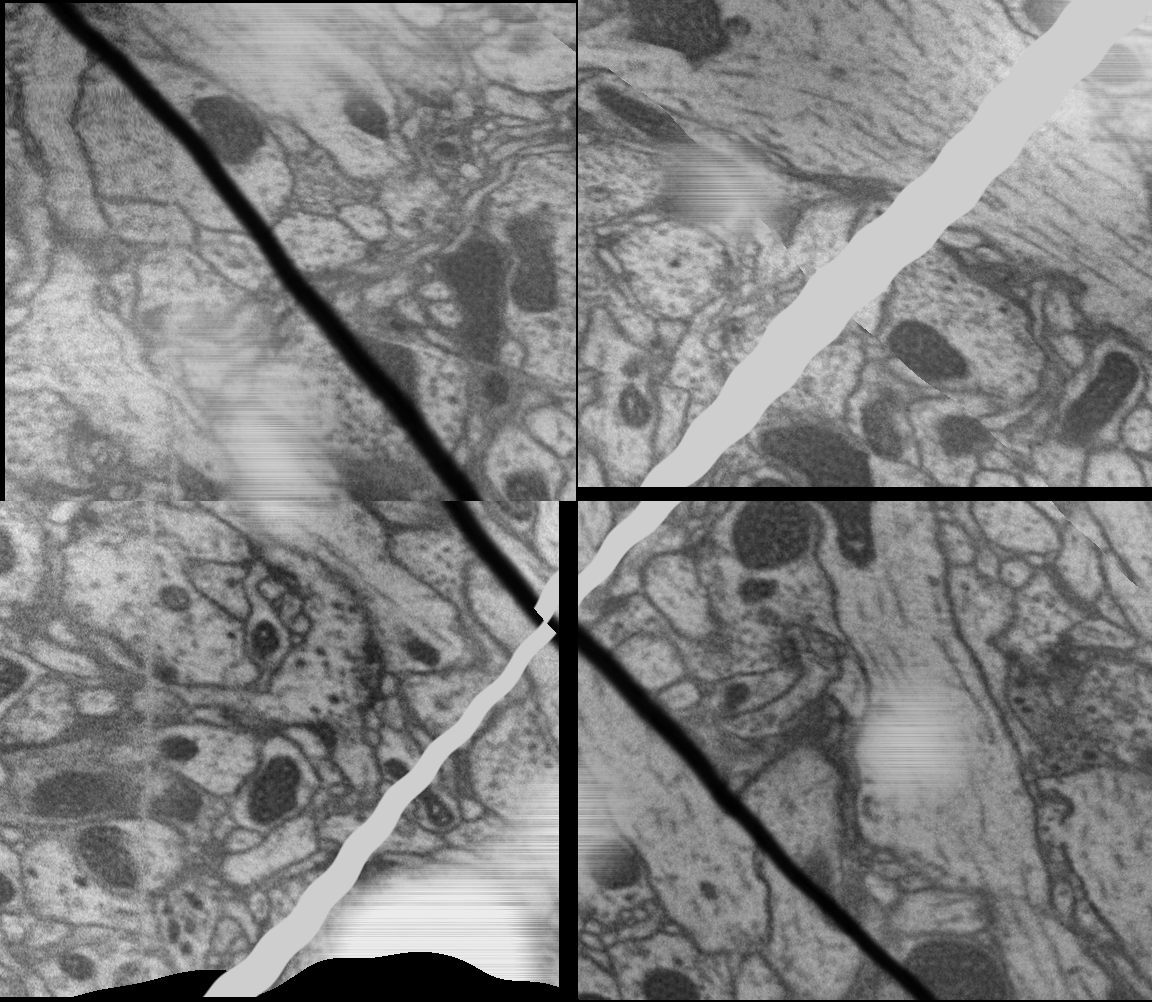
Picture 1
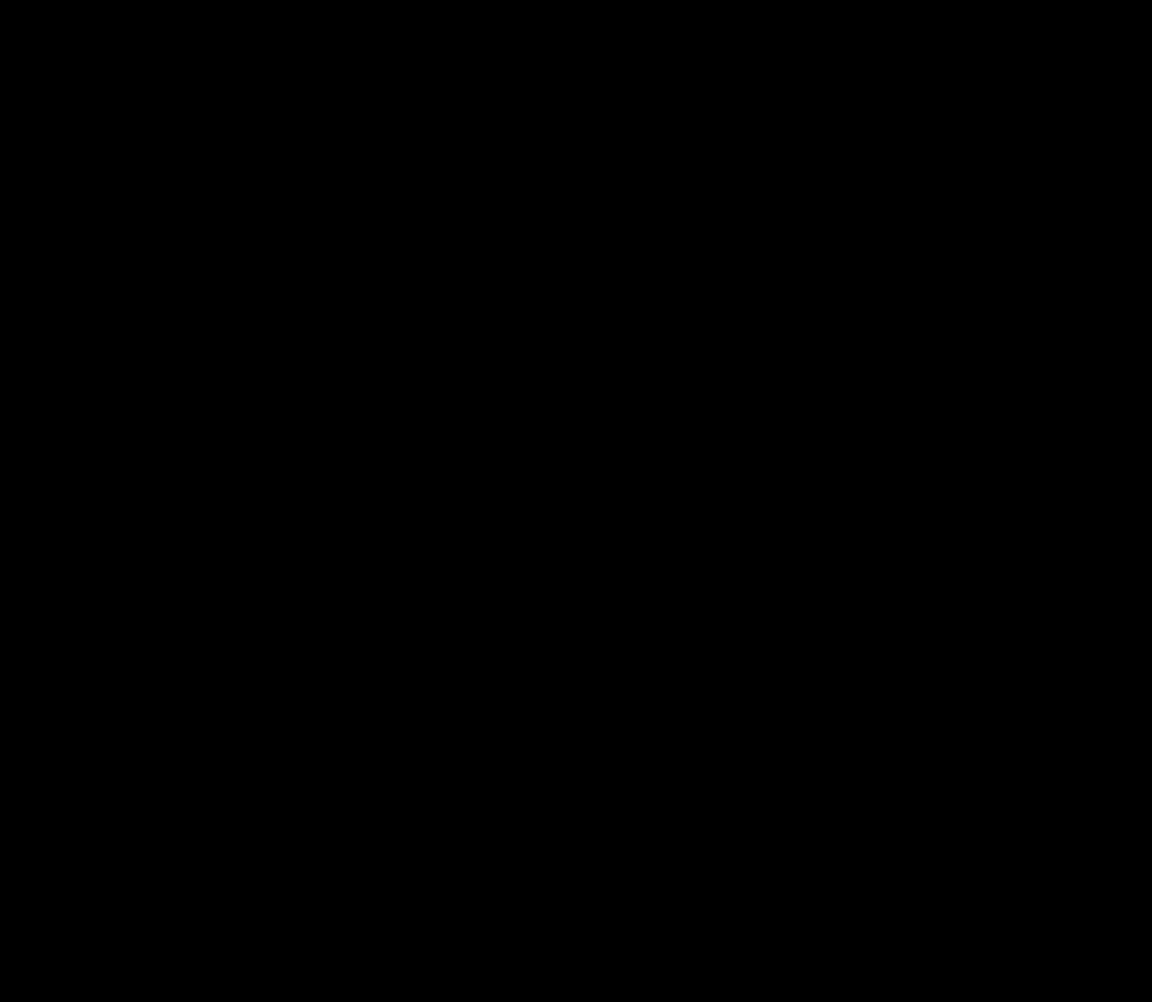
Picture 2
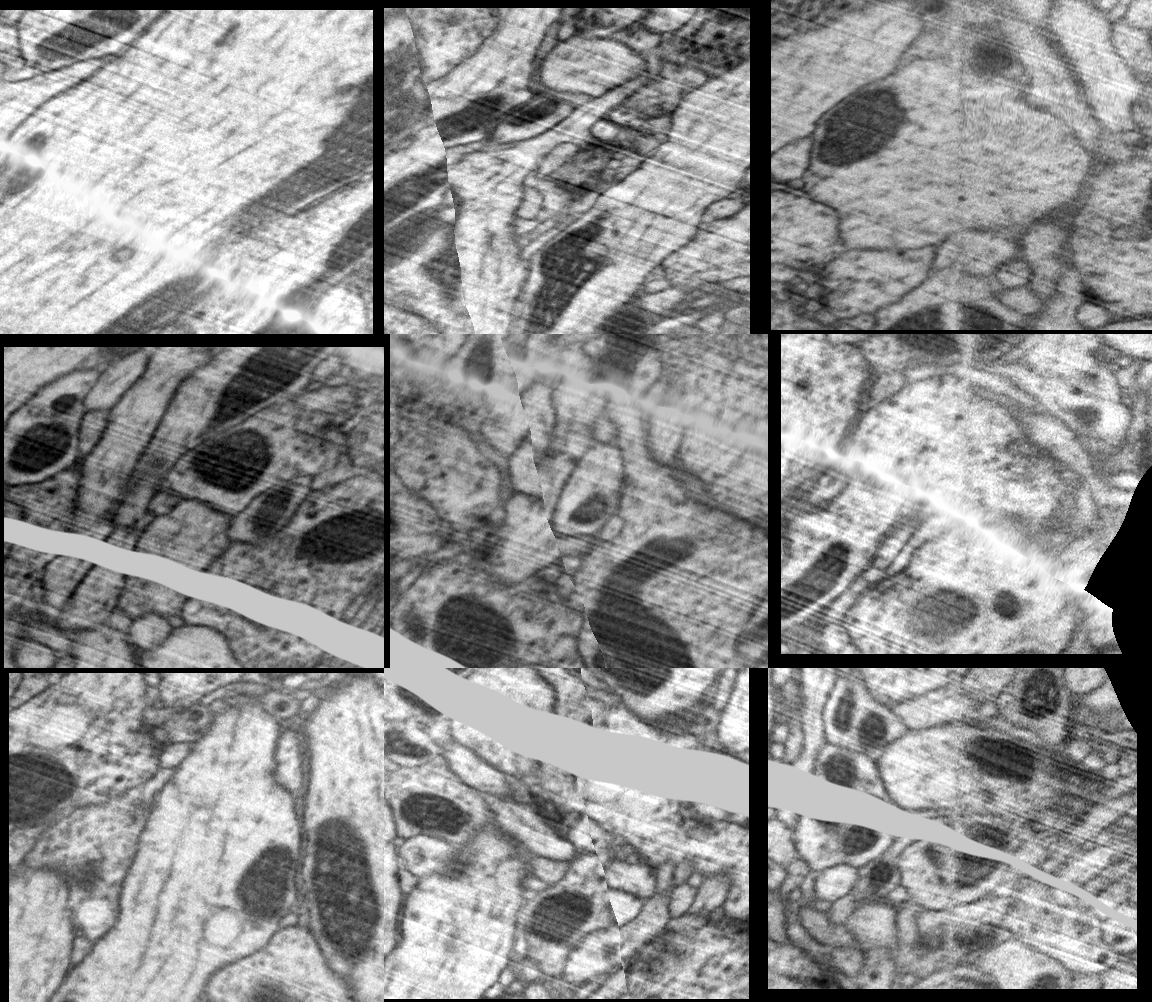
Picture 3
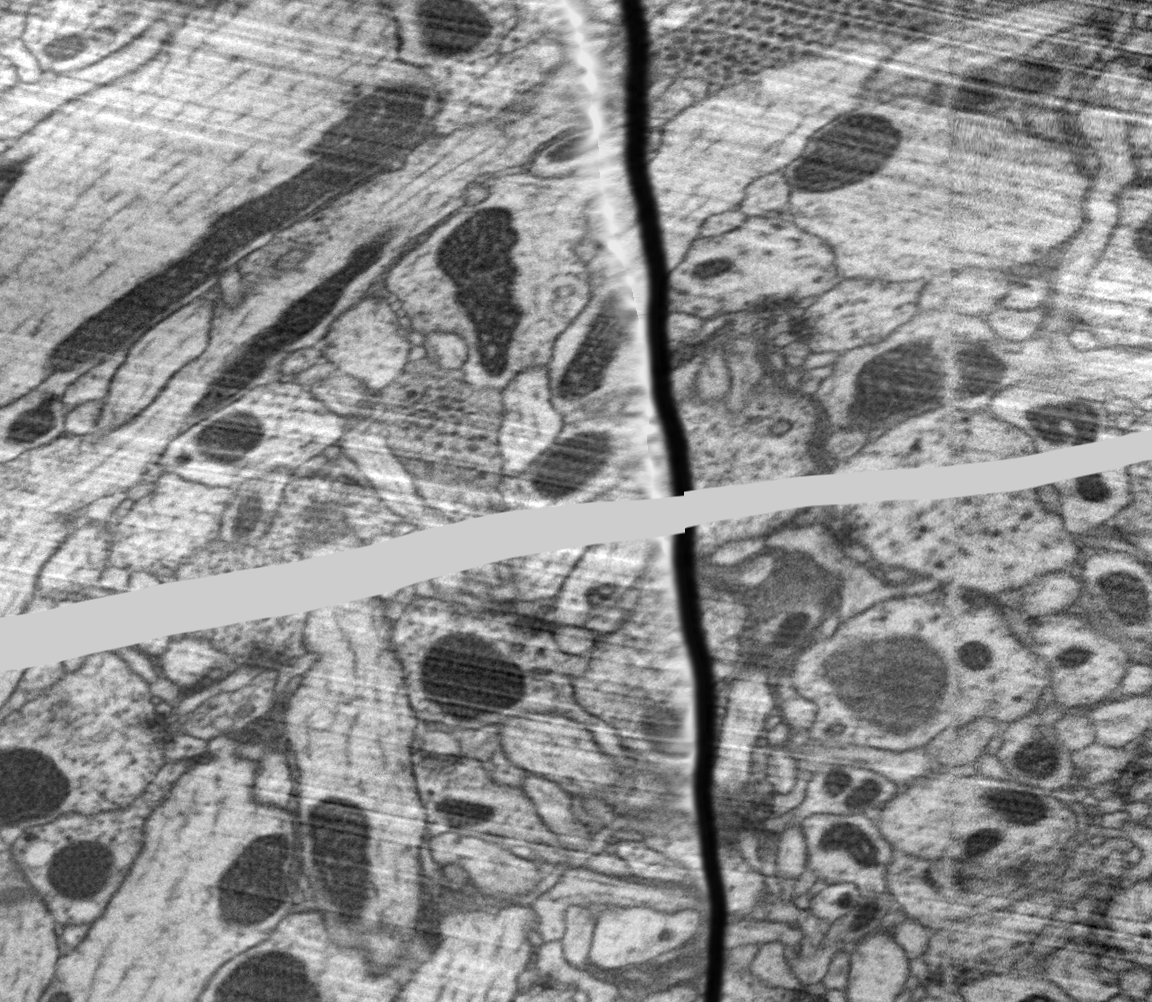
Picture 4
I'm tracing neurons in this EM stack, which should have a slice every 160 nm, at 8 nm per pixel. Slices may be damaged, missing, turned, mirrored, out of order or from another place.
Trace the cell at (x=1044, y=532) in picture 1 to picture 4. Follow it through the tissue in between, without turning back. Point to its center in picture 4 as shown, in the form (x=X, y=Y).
(x=180, y=520)

